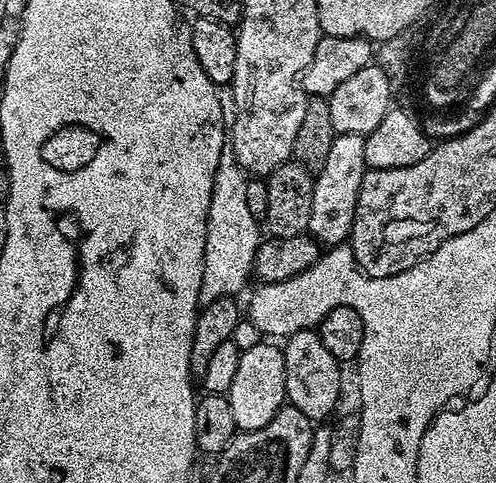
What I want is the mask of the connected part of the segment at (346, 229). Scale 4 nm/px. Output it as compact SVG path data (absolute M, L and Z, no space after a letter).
M339 134L334 137L327 160L316 171L311 196L311 220L308 233L322 247L342 245L353 230L355 204L359 200L359 184L363 184L365 164L365 135Z

